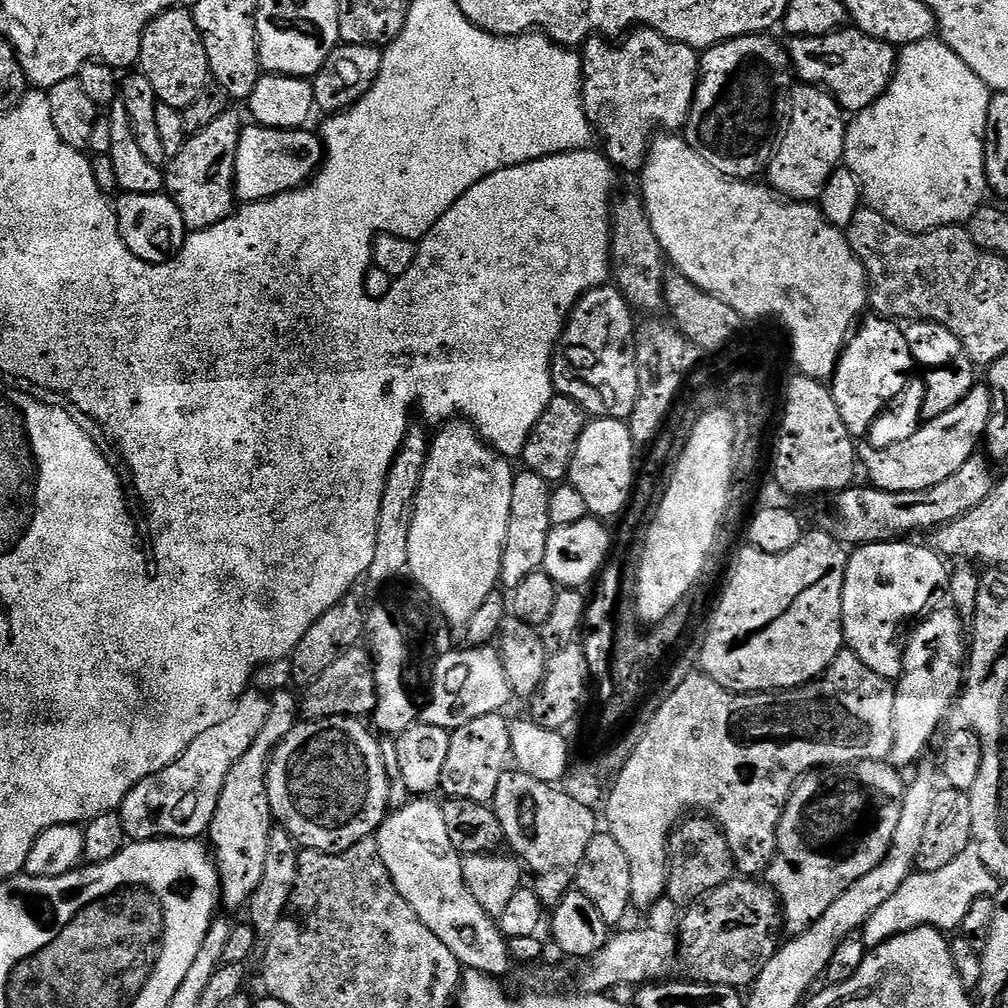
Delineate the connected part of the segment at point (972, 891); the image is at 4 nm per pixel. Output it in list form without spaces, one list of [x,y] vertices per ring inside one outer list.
[[[971,846],[958,854],[949,865],[932,872],[928,878],[930,886],[924,886],[924,880],[923,873],[912,873],[897,893],[889,901],[882,902],[867,919],[860,931],[861,940],[867,949],[874,949],[890,938],[916,928],[937,928],[943,932],[959,929],[973,902],[984,895],[994,896],[1000,885],[999,880],[982,866],[976,849]]]

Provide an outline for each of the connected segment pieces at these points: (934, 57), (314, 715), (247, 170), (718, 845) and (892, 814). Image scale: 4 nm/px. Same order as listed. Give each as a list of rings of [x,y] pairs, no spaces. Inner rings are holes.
[[[929,38],[922,42],[903,45],[899,49],[896,58],[896,72],[892,76],[890,86],[866,110],[855,113],[847,121],[846,142],[844,143],[843,167],[850,168],[854,178],[860,183],[860,194],[863,203],[882,214],[882,218],[889,220],[894,226],[898,226],[903,232],[931,232],[933,228],[946,228],[949,226],[967,225],[968,219],[975,214],[985,203],[984,196],[988,192],[988,183],[984,173],[984,135],[986,134],[986,110],[990,110],[990,102],[993,93],[984,85],[982,78],[950,50],[950,46],[939,38]]]
[[[363,647],[348,649],[338,657],[330,670],[322,670],[318,678],[307,685],[308,688],[298,700],[298,708],[305,721],[329,720],[335,716],[367,717],[376,708],[376,670],[374,661]]]
[[[253,127],[253,132],[243,133],[238,154],[236,155],[236,186],[244,190],[244,187],[256,188],[255,199],[269,200],[277,196],[279,192],[293,192],[296,188],[308,183],[316,174],[324,159],[324,146],[319,135],[316,136],[309,130],[285,130],[283,128]]]
[[[710,818],[687,820],[673,829],[668,838],[666,852],[668,885],[665,895],[667,900],[681,908],[696,903],[710,890],[724,885],[734,874],[732,853],[719,825]]]
[[[867,760],[861,764],[812,770],[807,776],[800,777],[784,803],[784,812],[776,831],[778,851],[766,869],[766,883],[778,897],[782,920],[789,933],[804,932],[814,926],[814,922],[830,910],[837,898],[858,882],[858,878],[870,874],[874,866],[884,861],[902,814],[906,780],[900,776],[903,775],[891,763]]]

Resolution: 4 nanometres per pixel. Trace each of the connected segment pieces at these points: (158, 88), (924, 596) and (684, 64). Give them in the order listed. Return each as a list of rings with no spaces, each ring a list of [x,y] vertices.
[[[171,8],[158,14],[146,26],[142,34],[139,75],[145,76],[154,86],[154,94],[159,103],[183,110],[198,98],[210,84],[206,46],[200,37],[198,26],[192,17],[192,8]]]
[[[904,542],[861,544],[851,553],[851,555],[849,555],[848,565],[846,566],[846,578],[844,579],[844,589],[842,590],[842,614],[840,615],[840,621],[844,627],[844,642],[847,651],[853,652],[863,664],[870,666],[870,670],[874,670],[874,674],[878,674],[882,678],[886,678],[887,680],[891,680],[893,682],[899,681],[900,673],[904,671],[904,643],[906,640],[906,628],[904,632],[904,623],[906,623],[907,620],[912,619],[912,621],[915,621],[917,617],[919,617],[921,613],[929,607],[927,604],[930,603],[931,600],[939,594],[939,592],[943,593],[945,591],[946,585],[950,579],[949,569],[944,569],[945,561],[941,559],[941,557],[937,555],[931,547],[925,546],[925,548],[922,548],[918,544],[900,543]]]
[[[637,27],[619,42],[609,42],[604,38],[584,41],[582,61],[581,102],[595,139],[598,142],[600,139],[599,151],[603,152],[613,168],[621,173],[639,173],[648,158],[653,137],[661,130],[668,134],[679,133],[687,125],[688,111],[696,93],[696,81],[700,78],[700,56],[697,49],[667,40],[652,28]]]

